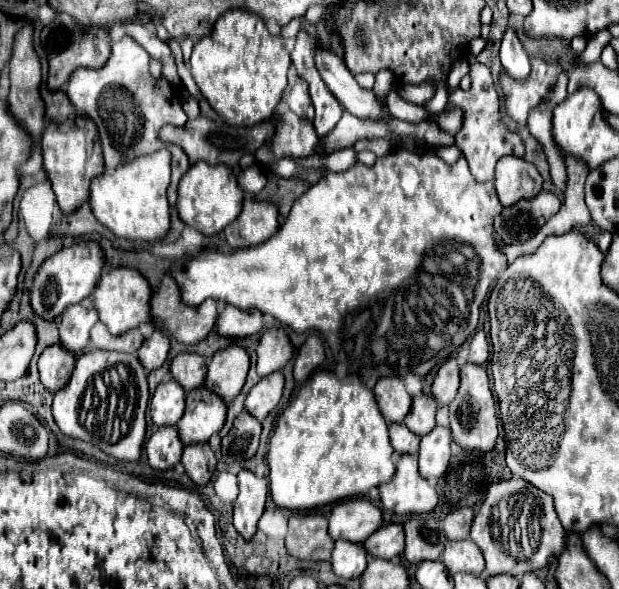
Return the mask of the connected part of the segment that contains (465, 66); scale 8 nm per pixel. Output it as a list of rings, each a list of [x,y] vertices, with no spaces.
[[[458,57],[454,62],[454,66],[450,68],[450,73],[448,74],[448,85],[450,92],[455,91],[456,87],[459,87],[461,79],[468,74],[469,64],[466,57]]]

